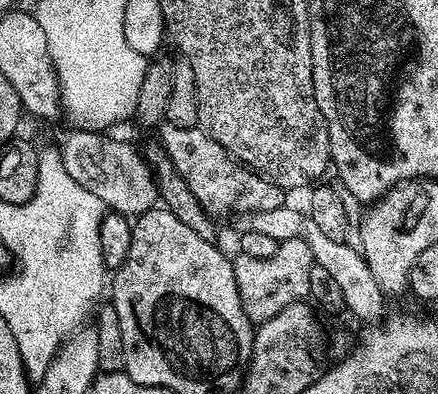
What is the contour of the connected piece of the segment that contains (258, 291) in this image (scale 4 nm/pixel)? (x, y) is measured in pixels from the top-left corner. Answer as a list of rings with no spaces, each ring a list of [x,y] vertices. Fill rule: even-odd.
[[[303,237],[290,238],[279,243],[277,252],[268,260],[249,259],[245,262],[234,262],[234,275],[239,282],[240,300],[244,304],[244,312],[251,322],[261,324],[272,320],[276,312],[284,312],[288,304],[310,298],[308,276],[314,267],[314,257]]]

